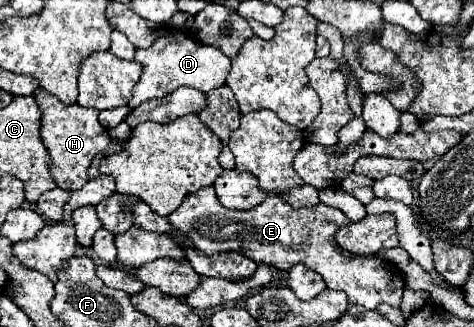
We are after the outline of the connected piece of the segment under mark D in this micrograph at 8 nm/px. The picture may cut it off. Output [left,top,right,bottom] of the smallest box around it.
[128,28,230,108]

